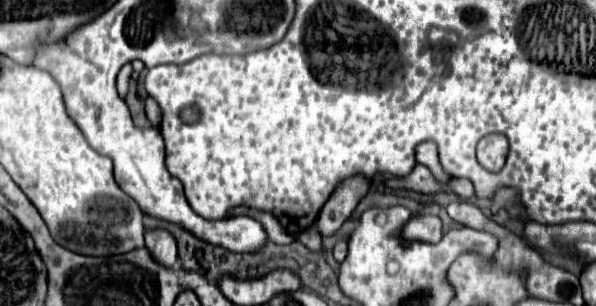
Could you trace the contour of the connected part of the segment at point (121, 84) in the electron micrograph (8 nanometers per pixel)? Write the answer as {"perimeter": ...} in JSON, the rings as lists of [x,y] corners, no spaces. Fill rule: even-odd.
{"perimeter":[[[125,64],[125,66],[121,68],[121,72],[117,75],[116,87],[121,98],[124,98],[128,92],[131,70],[133,70],[133,68],[131,68],[131,64]]]}

